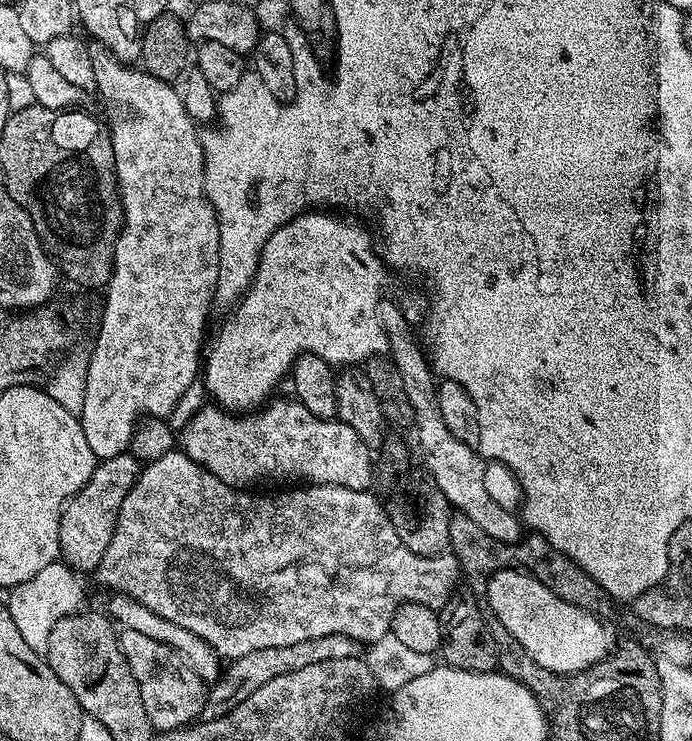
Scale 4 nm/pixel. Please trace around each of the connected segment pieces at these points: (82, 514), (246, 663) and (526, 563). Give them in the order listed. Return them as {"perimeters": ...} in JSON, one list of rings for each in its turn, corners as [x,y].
{"perimeters":[[[[131,451],[97,463],[86,486],[82,486],[78,494],[74,494],[74,498],[68,502],[64,513],[60,515],[60,556],[63,563],[80,574],[95,573],[102,562],[102,554],[106,554],[106,546],[110,546],[110,538],[114,538],[114,526],[118,522],[122,502],[141,471],[141,461],[137,460]]],[[[332,634],[294,642],[291,646],[268,646],[265,649],[254,650],[253,653],[244,654],[242,658],[231,661],[223,669],[219,679],[209,687],[208,699],[204,702],[201,719],[211,722],[218,717],[224,717],[273,678],[280,678],[283,674],[294,673],[305,666],[314,666],[319,662],[361,657],[363,652],[364,646],[359,640],[348,638],[346,635]]],[[[455,511],[450,522],[450,550],[455,556],[461,573],[464,573],[474,583],[470,588],[471,593],[476,596],[483,595],[487,591],[487,582],[491,576],[500,572],[504,568],[519,568],[521,572],[530,572],[533,576],[540,577],[540,581],[558,598],[570,602],[579,608],[591,609],[592,592],[594,585],[590,574],[582,570],[582,566],[575,564],[562,550],[554,550],[546,538],[535,534],[525,535],[518,544],[504,543],[496,538],[491,538],[490,534],[483,533],[481,529],[470,518],[467,518],[461,512]]]]}

